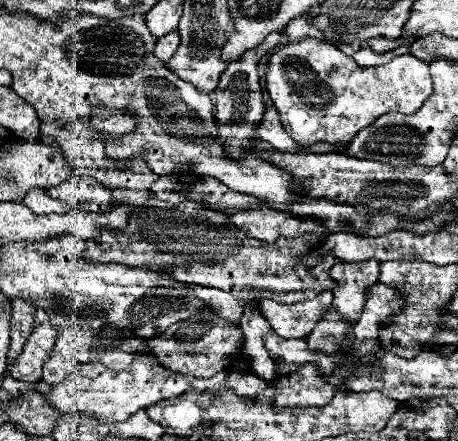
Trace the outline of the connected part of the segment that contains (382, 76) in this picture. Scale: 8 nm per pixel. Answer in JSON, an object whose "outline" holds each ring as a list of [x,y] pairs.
{"outline":[[[307,39],[299,49],[285,47],[269,57],[267,89],[281,115],[283,129],[297,145],[331,143],[347,147],[349,141],[385,113],[415,113],[431,95],[429,65],[417,57],[399,55],[379,67],[359,67],[337,47]]]}

